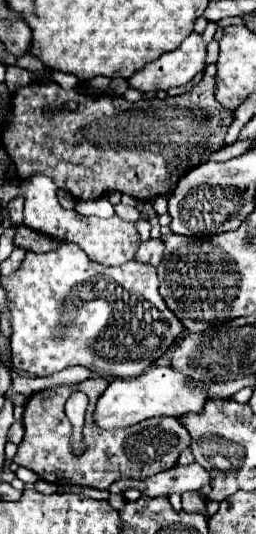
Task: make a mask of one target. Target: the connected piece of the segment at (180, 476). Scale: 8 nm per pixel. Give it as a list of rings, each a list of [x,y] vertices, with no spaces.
[[[192,462],[188,466],[174,466],[146,480],[140,478],[116,480],[108,490],[112,494],[124,496],[128,488],[134,488],[146,496],[160,496],[160,494],[174,494],[174,492],[182,494],[188,490],[200,490],[208,482],[210,482],[210,474],[198,462]]]

